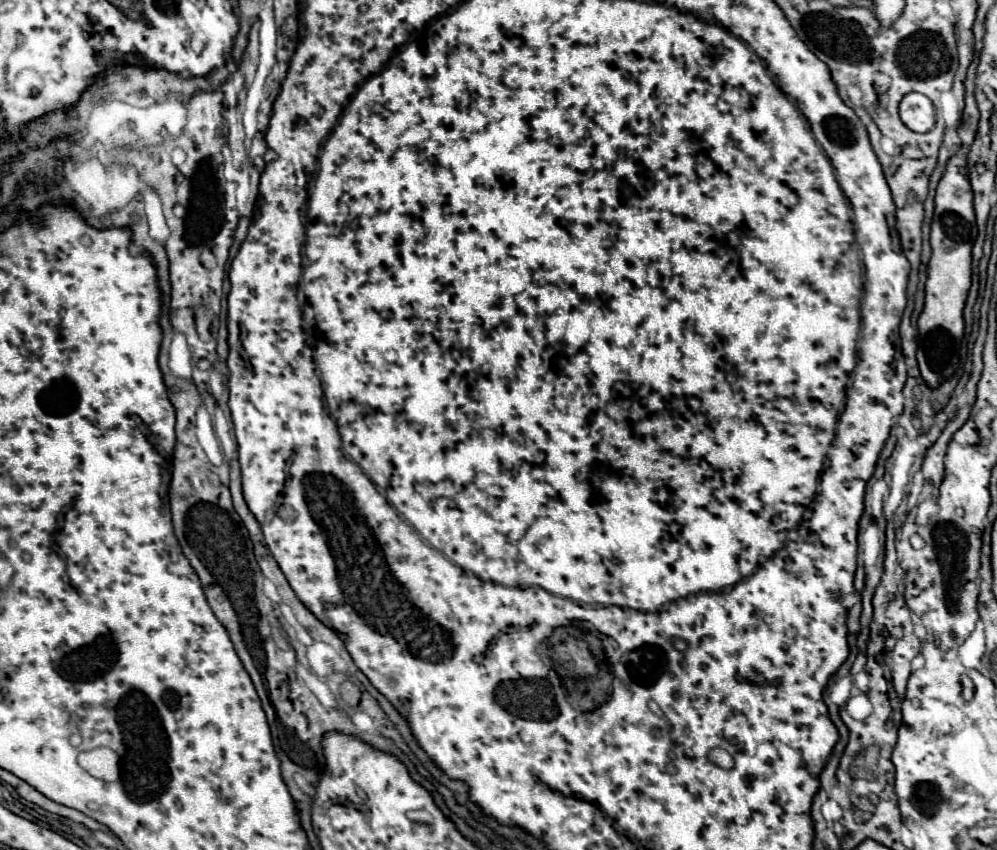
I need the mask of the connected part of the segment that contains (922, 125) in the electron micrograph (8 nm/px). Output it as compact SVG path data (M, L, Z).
M908 93L900 101L900 119L908 129L912 129L916 133L926 133L936 123L934 105L922 93Z

